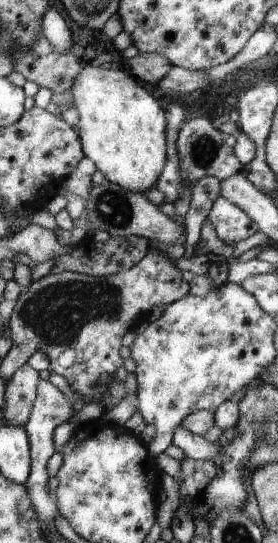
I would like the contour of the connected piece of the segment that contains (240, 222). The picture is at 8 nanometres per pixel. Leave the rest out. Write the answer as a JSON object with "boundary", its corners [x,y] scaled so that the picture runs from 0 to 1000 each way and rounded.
{"boundary":[[[784,357],[784,365],[770,368],[741,405],[763,413],[784,440],[835,453],[932,425],[928,413],[903,405],[871,383],[831,376],[799,357]]]}

